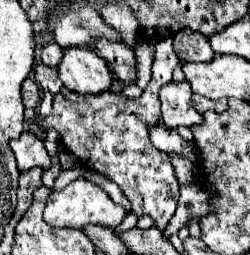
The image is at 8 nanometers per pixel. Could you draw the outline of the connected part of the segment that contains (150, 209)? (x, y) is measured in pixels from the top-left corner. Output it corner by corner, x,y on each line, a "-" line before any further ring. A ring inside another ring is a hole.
166,36
158,40
156,44
156,56
152,64
152,80
142,92
140,98
124,98
122,94
113,92
102,92
97,95
80,94
56,94
54,96
54,108
48,118
38,116
38,126
42,130
56,130
60,134
62,146
70,150
76,156
79,164
104,174
112,182
116,182
126,198
132,202
132,210
142,210
142,216
152,216
156,222
158,230
164,230
174,216
176,204
178,204
178,194
180,194
180,184
174,176
174,166
166,154
156,150
150,142
150,128
160,122
160,102
158,102
158,92
164,84
172,82
172,70
178,66
178,56
172,50
172,38

